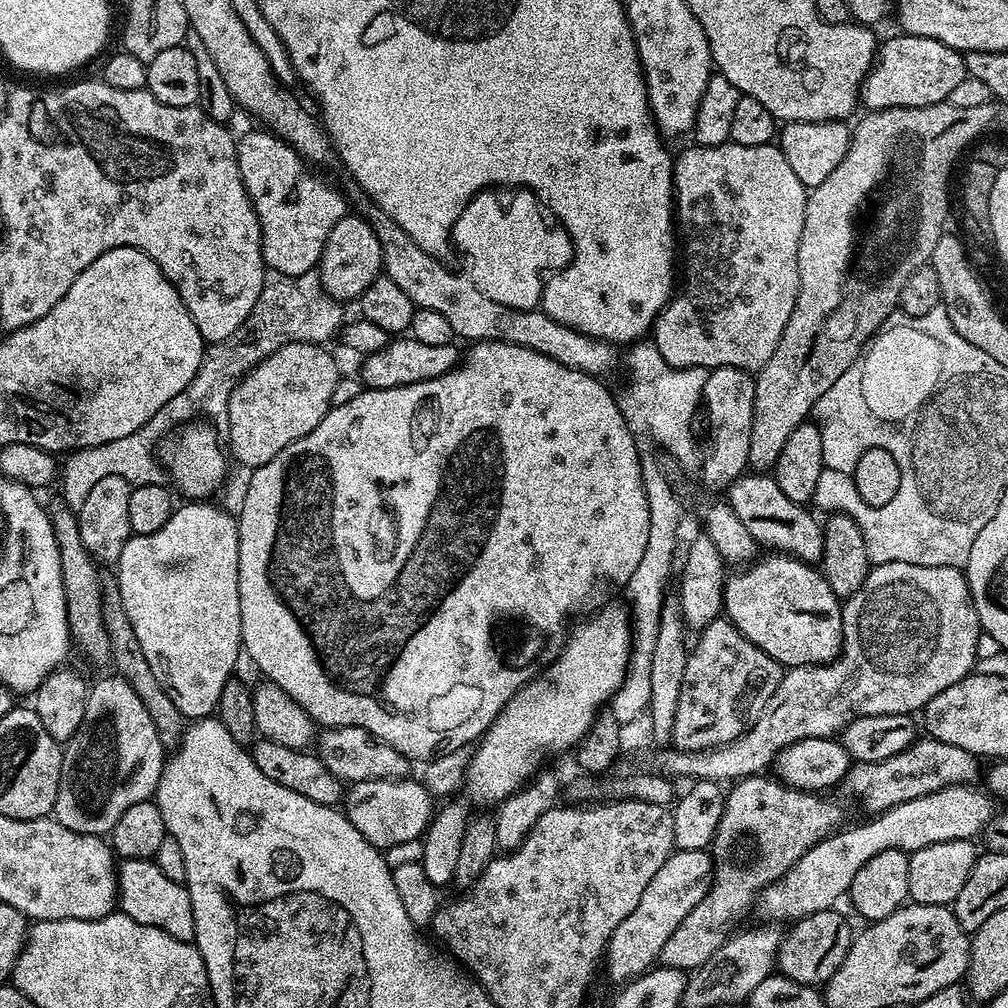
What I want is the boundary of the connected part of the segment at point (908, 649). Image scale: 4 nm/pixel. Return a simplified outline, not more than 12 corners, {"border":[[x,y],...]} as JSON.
{"border":[[875,565],[838,659],[663,771],[735,782],[860,716],[916,714],[977,667],[960,568]]}

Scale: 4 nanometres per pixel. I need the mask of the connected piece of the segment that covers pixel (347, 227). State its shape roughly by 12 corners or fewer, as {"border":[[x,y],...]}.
{"border":[[344,215],[318,265],[328,296],[359,299],[382,269],[381,242]]}

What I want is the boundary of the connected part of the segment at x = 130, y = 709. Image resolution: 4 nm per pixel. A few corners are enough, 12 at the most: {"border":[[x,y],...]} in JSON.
{"border":[[134,686],[89,687],[54,819],[103,837],[166,749]]}

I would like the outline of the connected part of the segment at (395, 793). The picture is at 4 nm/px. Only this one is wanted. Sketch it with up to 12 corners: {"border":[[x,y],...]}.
{"border":[[419,779],[353,783],[348,820],[375,848],[420,840],[434,797]]}

